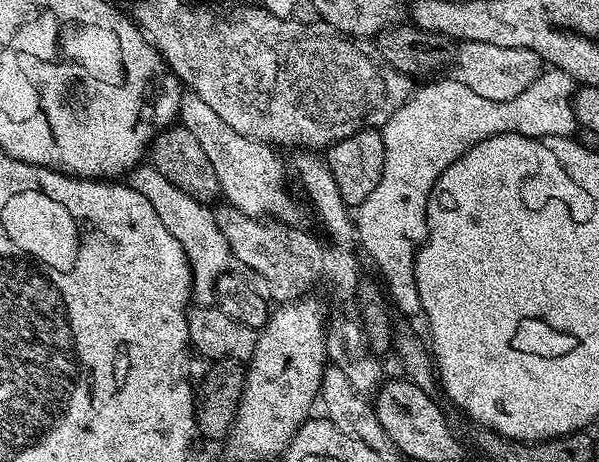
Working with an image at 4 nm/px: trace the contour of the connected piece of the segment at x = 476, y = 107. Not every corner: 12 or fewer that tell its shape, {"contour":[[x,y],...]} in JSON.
{"contour":[[545,69],[514,100],[465,82],[415,91],[382,127],[378,188],[354,234],[413,281],[428,197],[499,134],[567,138],[574,80]]}

